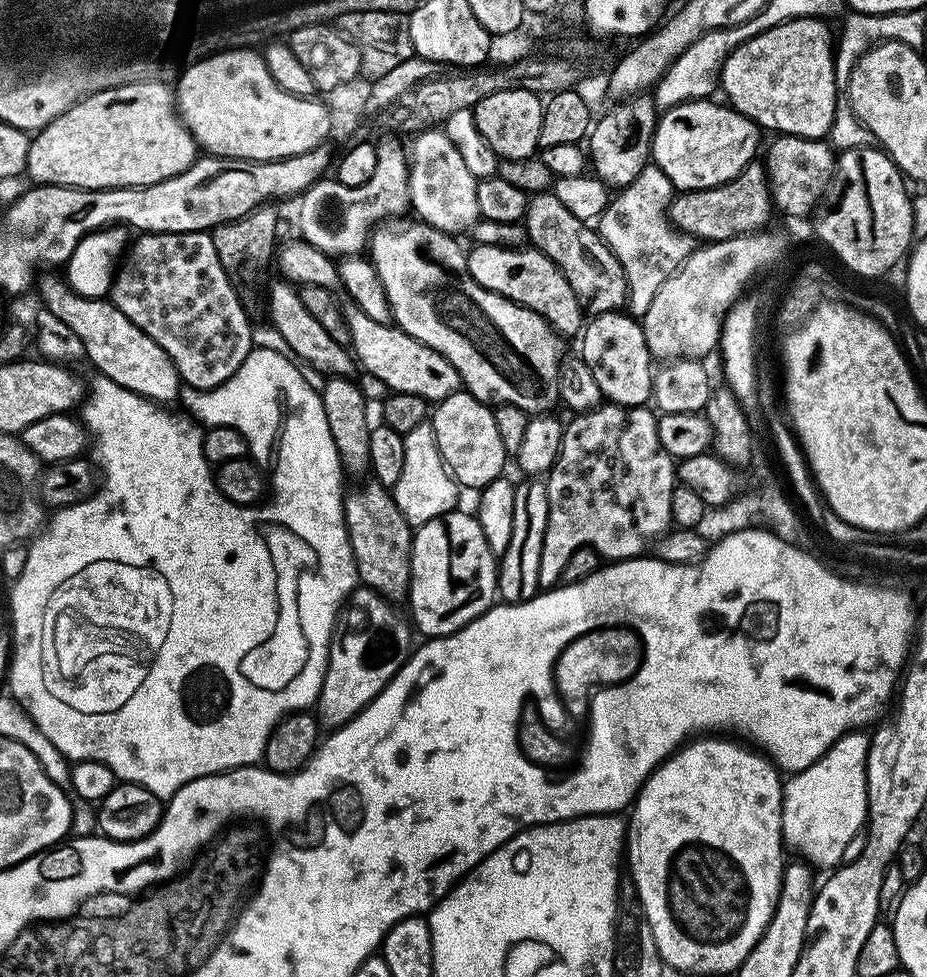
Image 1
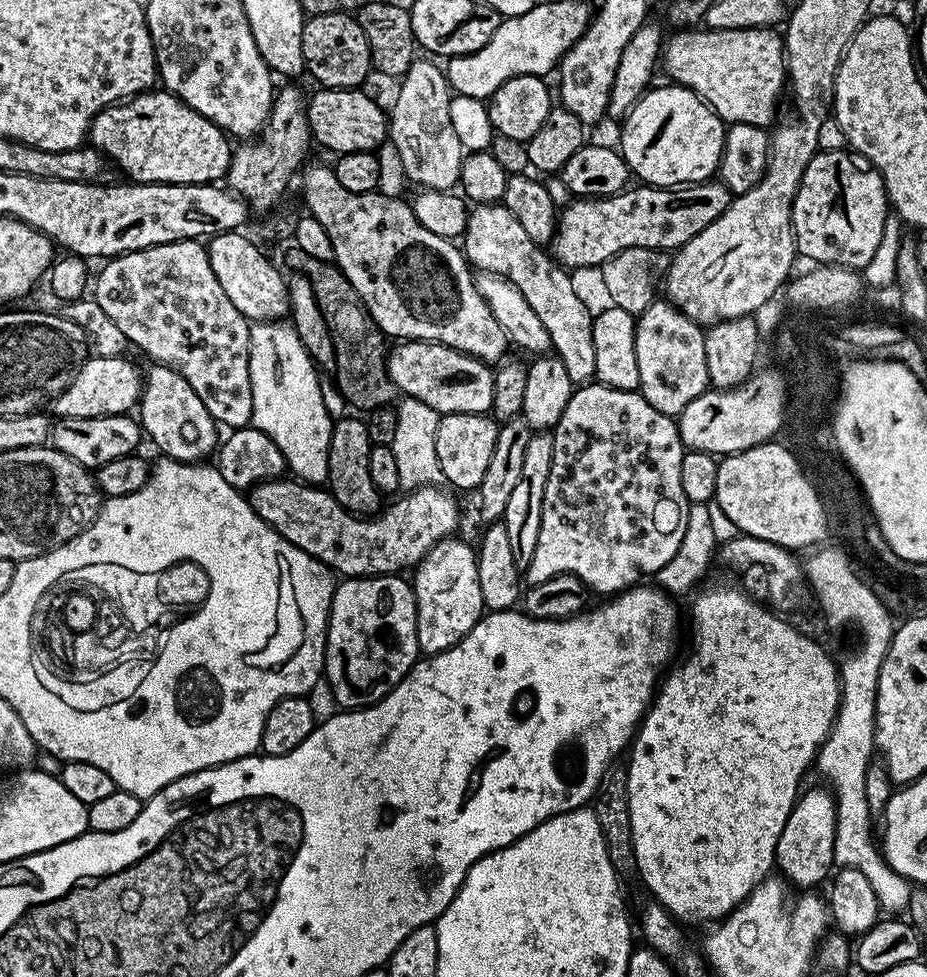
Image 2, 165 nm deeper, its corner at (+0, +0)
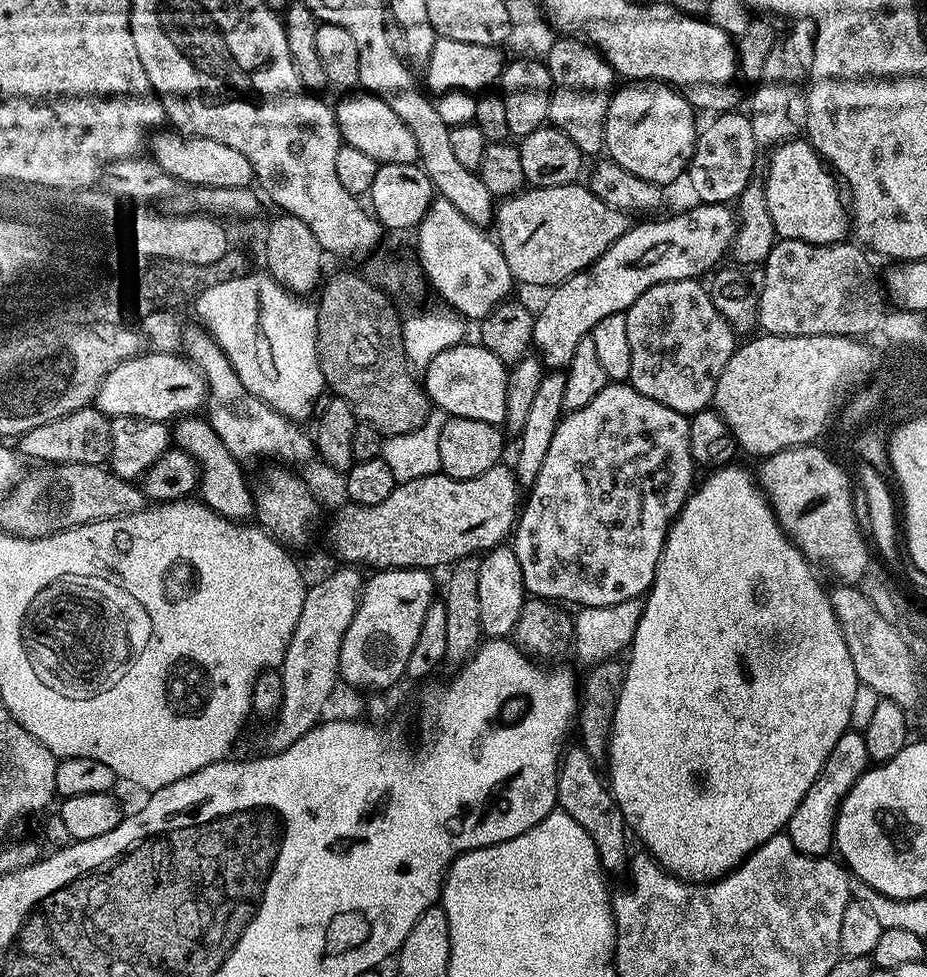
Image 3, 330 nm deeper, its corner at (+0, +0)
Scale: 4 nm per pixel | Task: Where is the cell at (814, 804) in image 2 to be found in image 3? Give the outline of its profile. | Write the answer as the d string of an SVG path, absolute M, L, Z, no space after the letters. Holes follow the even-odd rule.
M849 730L834 742L834 750L826 758L818 778L806 790L806 798L798 802L798 810L788 820L786 834L790 842L802 854L807 856L828 856L833 851L836 839L836 815L840 809L840 803L846 798L846 794L858 782L863 772L868 771L870 761L867 756L866 738L863 731Z

